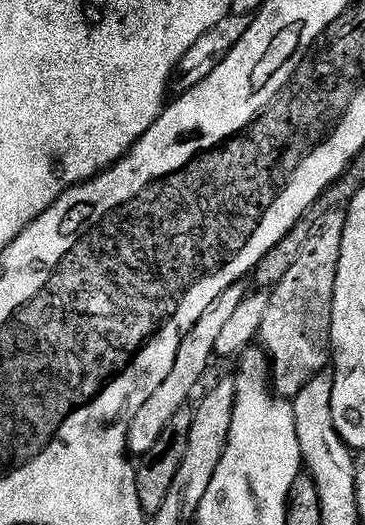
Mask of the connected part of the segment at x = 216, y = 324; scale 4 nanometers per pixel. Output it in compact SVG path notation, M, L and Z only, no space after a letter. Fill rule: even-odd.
M241 283L231 286L185 336L179 347L179 355L175 355L175 367L171 367L171 375L167 375L163 387L159 387L159 391L155 391L155 395L151 395L151 399L147 399L147 403L143 403L143 407L139 407L135 419L129 425L128 452L130 454L149 453L151 447L155 447L155 443L159 443L159 435L163 435L167 423L171 423L171 419L175 419L177 412L190 404L189 396L196 391L197 384L204 379L205 372L209 369L209 360L214 360L217 352L215 342L219 340L219 335L223 331L224 325L229 322L230 316L235 315L239 303L243 303L243 299L247 296L245 287Z

